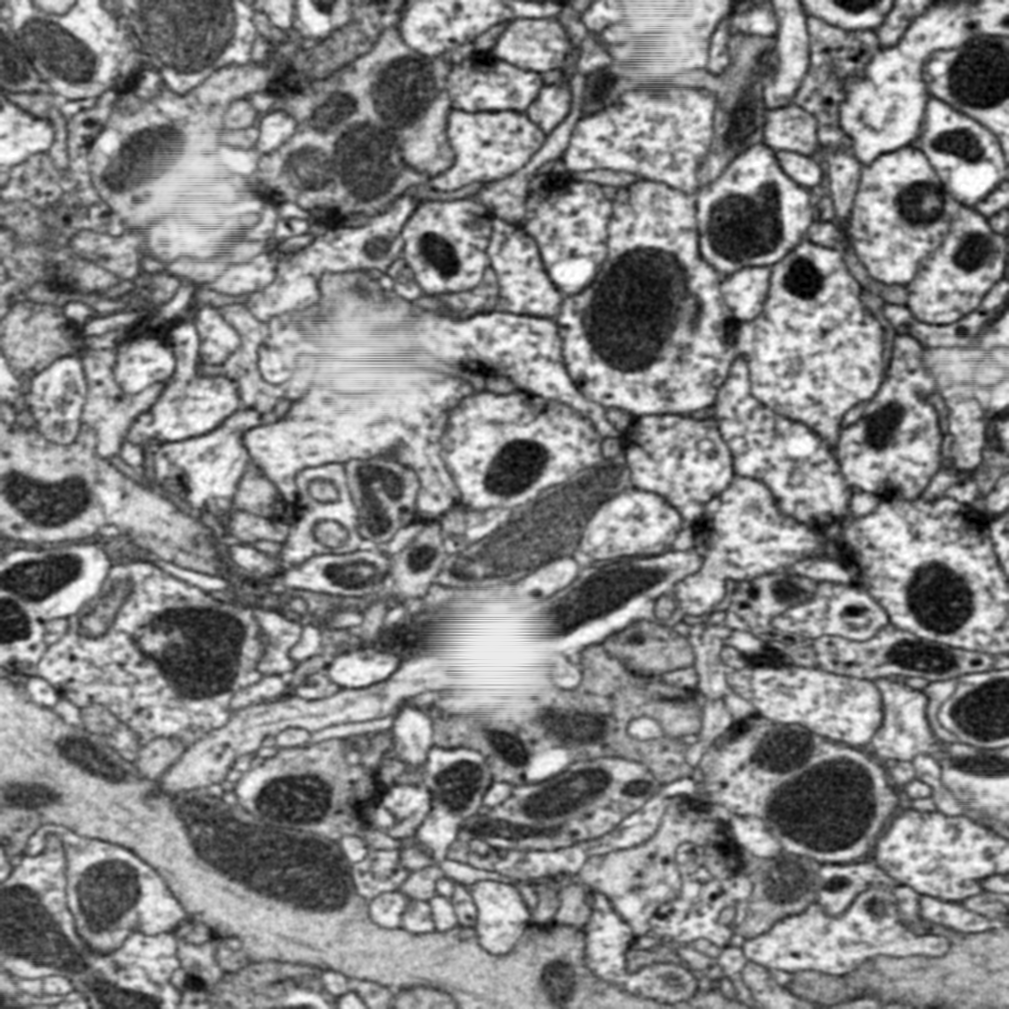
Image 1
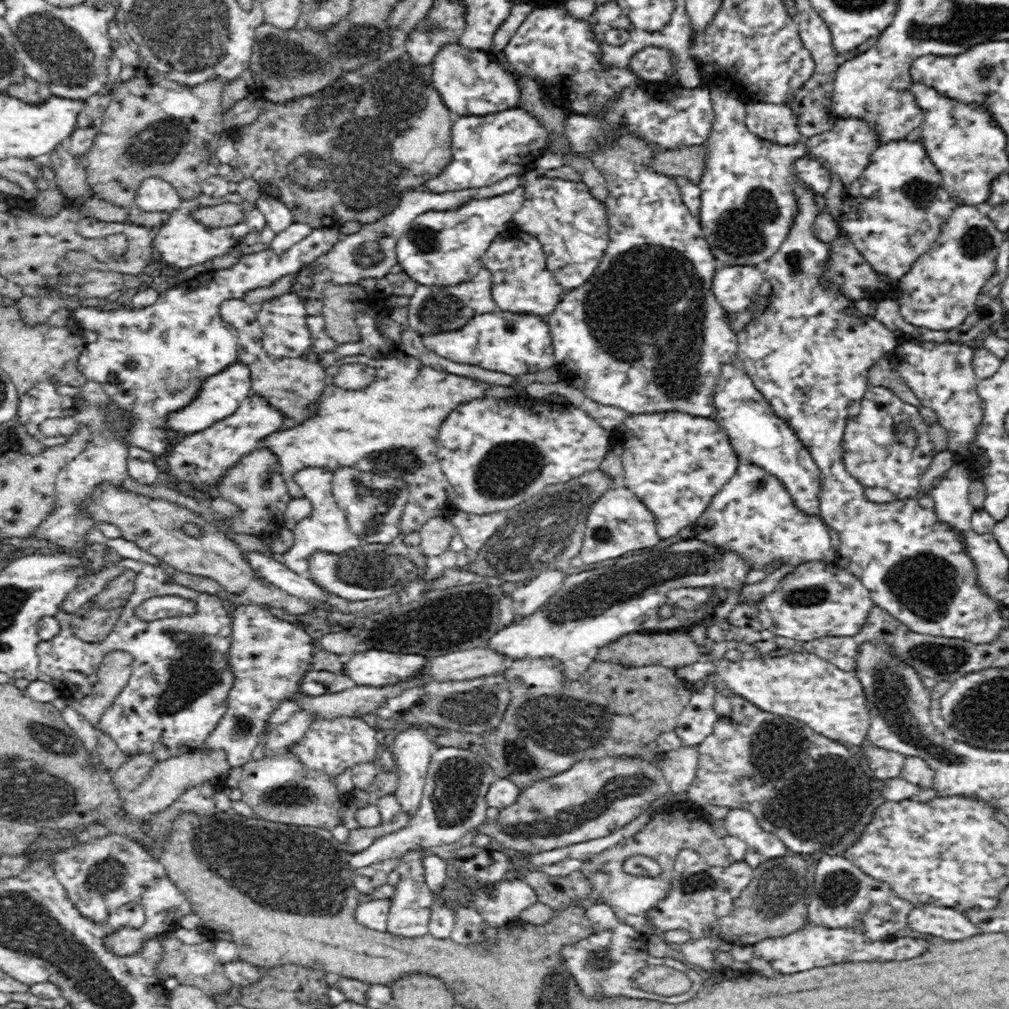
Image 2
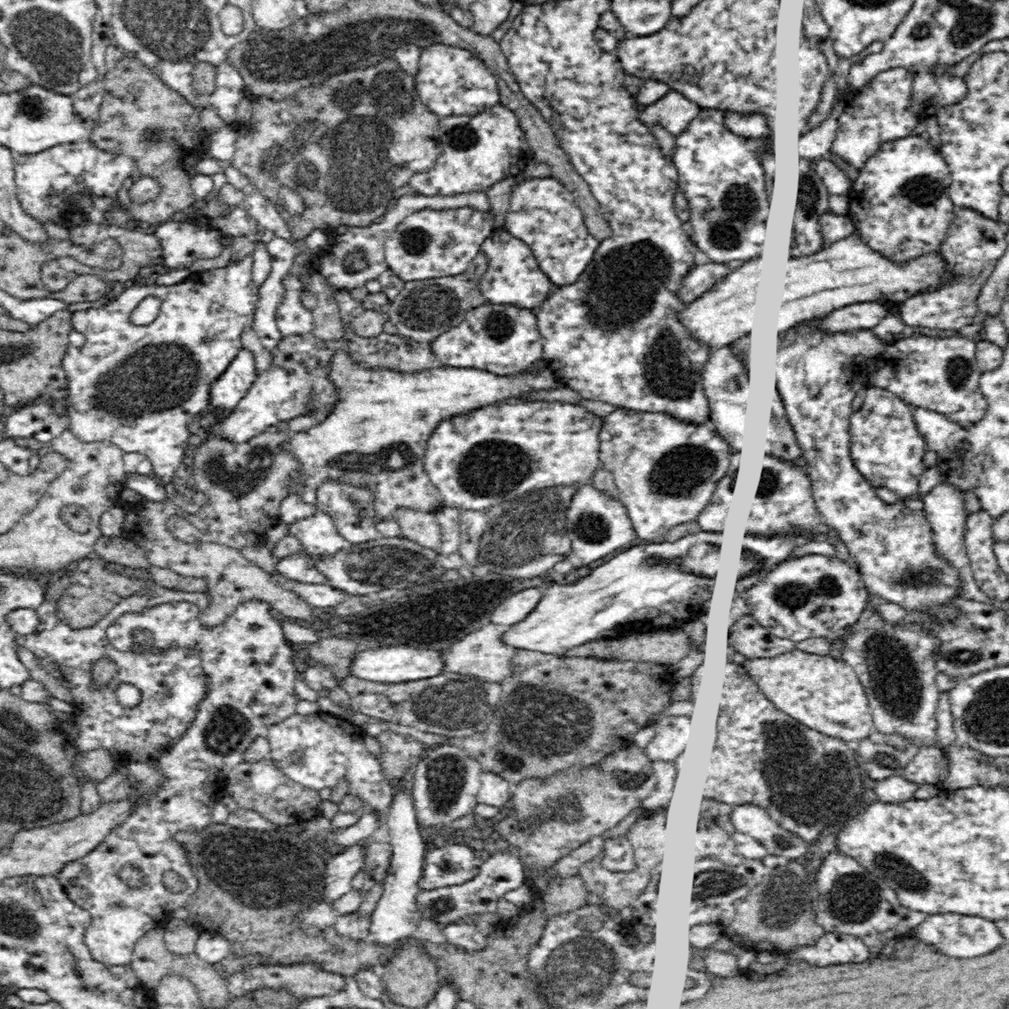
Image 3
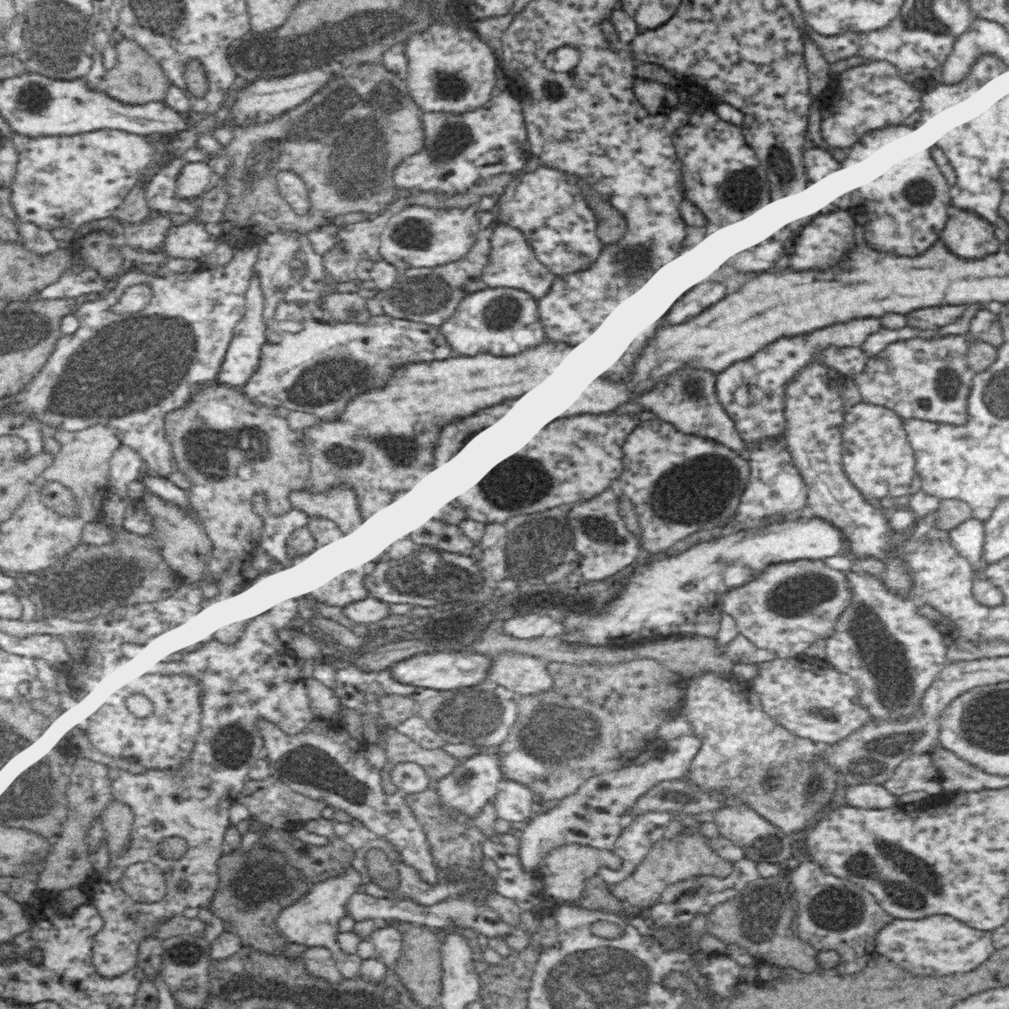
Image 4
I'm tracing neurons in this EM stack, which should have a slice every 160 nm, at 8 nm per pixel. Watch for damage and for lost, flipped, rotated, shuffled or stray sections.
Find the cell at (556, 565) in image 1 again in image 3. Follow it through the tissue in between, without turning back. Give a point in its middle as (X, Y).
(510, 614)

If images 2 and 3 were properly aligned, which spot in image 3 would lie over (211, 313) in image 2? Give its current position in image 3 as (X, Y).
(206, 312)

